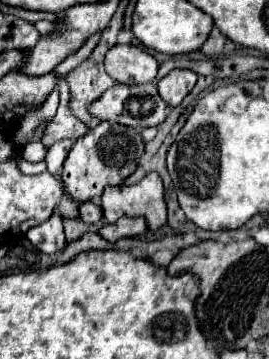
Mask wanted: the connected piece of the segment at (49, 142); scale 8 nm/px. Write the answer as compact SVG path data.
M65 80L59 84L59 90L61 90L61 102L59 102L59 110L57 110L57 114L53 116L53 120L49 122L49 126L47 126L47 130L45 130L45 134L43 134L43 138L41 138L41 142L49 148L49 146L53 146L55 142L59 142L59 140L63 140L63 138L69 138L69 140L77 140L77 138L81 138L81 136L85 136L87 134L87 126L83 124L83 122L79 122L71 112L69 112L69 88L67 88L67 84L65 84Z

